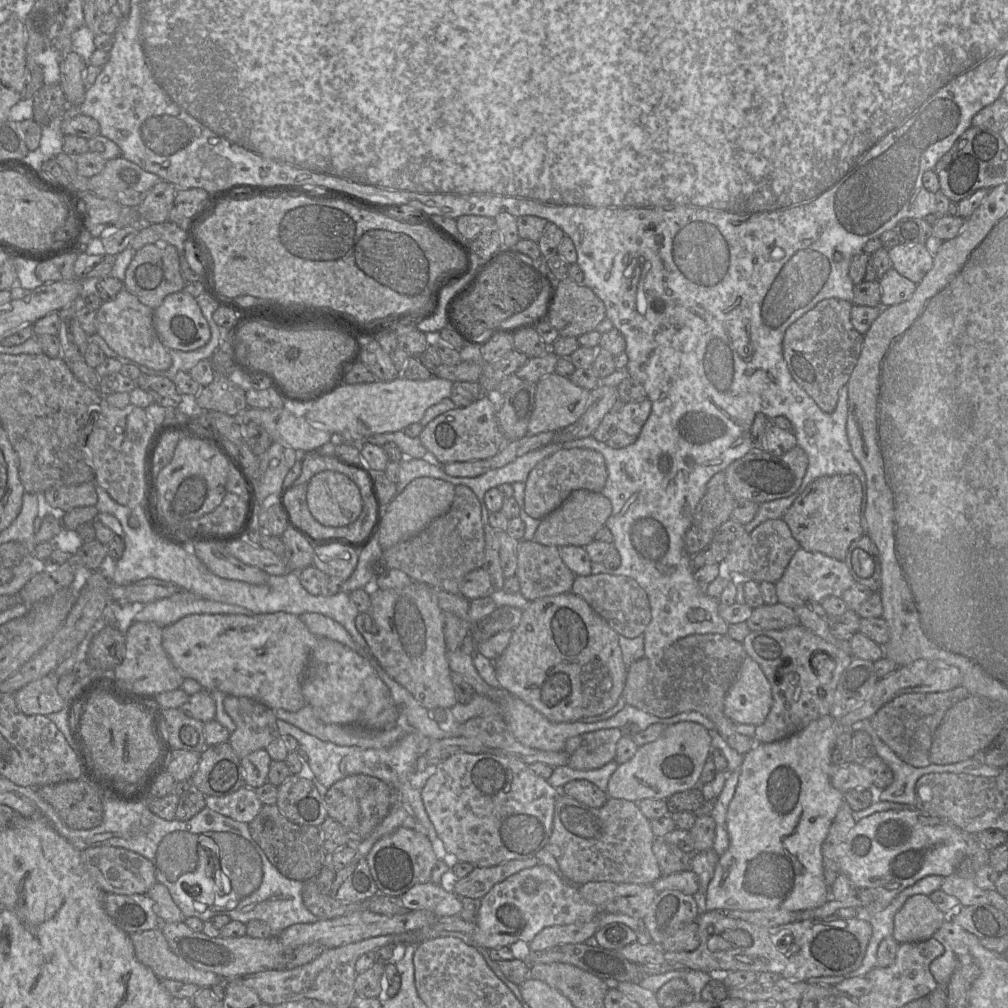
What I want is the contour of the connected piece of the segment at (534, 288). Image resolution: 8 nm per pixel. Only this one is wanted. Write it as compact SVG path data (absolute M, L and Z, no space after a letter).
M503 250L500 253L496 253L488 262L485 263L485 265L482 267L483 271L474 289L466 293L462 297L458 298L456 301L454 301L449 308L448 323L453 327L453 329L457 328L460 332L462 332L464 335L468 337L481 336L493 328L502 326L503 325L502 323L505 322L507 319L526 311L535 302L535 300L538 298L544 287L546 289L546 297L550 295L550 299L552 299L553 297L552 282L537 267L523 262L517 256L517 254L522 254L522 253L514 253L514 251Z

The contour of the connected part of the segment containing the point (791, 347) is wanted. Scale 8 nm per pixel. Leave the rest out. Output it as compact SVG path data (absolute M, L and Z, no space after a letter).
M839 298L821 300L786 329L782 340L783 358L791 376L820 409L827 413L835 410L839 390L847 385L862 348L863 335L854 328L851 322L852 306L851 301Z

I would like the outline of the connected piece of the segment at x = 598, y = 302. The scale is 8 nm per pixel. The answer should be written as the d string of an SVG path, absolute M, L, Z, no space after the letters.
M565 277L556 286L557 294L549 322L560 336L578 338L585 333L597 330L598 325L607 318L603 301L586 285L577 284L569 277Z

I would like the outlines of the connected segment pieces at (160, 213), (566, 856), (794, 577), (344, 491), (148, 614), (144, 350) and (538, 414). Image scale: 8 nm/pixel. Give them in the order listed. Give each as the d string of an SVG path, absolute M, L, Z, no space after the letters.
M164 180L151 188L137 207L140 223L158 224L168 221L176 191L173 184Z
M560 792L555 801L552 832L543 848L556 859L565 880L577 886L600 881L652 884L662 876L652 851L654 839L650 820L640 812L636 803L608 798L602 807L591 808Z
M800 547L775 586L778 602L795 609L810 602L821 603L829 596L841 597L854 582L844 561Z
M330 470L319 472L310 479L307 504L313 517L328 527L347 526L362 511L362 497L355 482Z
M162 598L144 604L142 609L135 615L134 623L151 621L163 628L191 614L254 615L252 611L244 607L208 599L174 601L170 598Z
M123 288L116 297L103 302L95 318L96 333L120 356L155 371L166 371L172 360L154 328L154 311Z
M551 373L536 384L535 404L528 425L528 434L535 435L543 432L559 432L575 423L589 405L591 391L574 384L570 377Z

